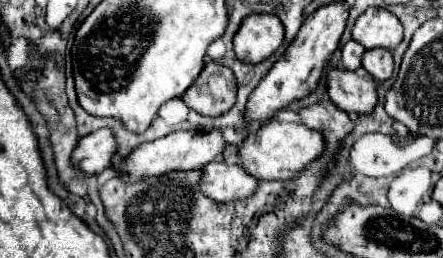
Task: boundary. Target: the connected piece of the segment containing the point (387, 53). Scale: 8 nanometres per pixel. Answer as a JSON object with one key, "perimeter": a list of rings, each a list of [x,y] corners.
{"perimeter":[[[365,50],[361,66],[363,66],[375,80],[387,80],[387,78],[393,74],[391,50]]]}

